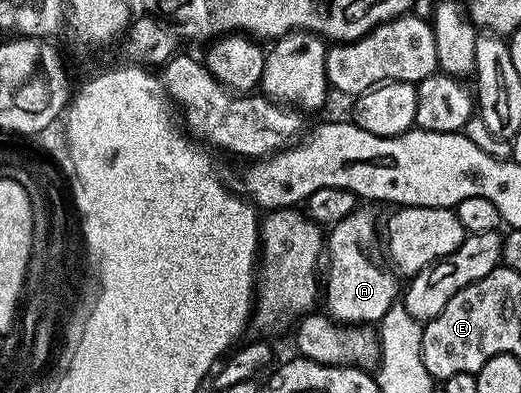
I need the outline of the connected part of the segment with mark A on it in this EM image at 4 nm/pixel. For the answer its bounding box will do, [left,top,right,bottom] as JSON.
[324,211,400,323]

